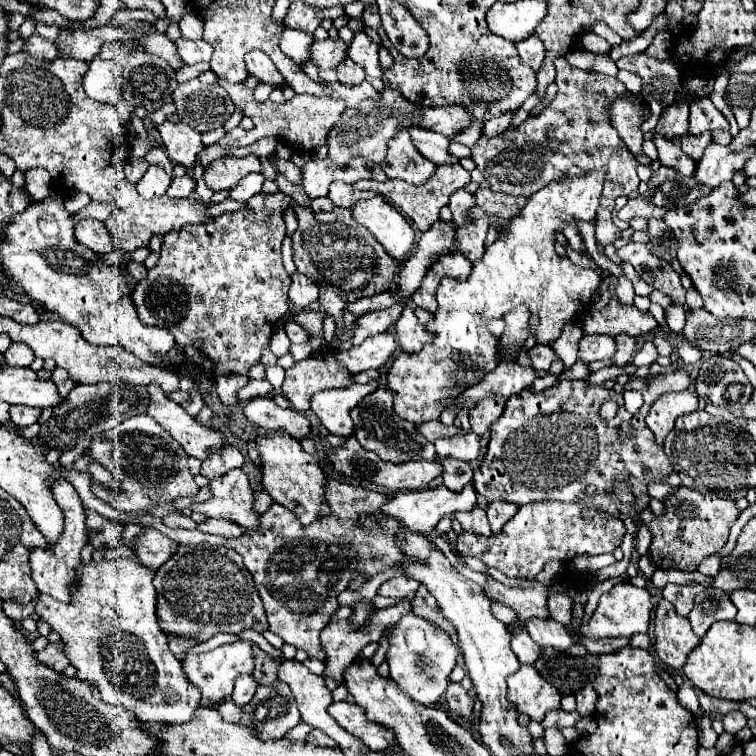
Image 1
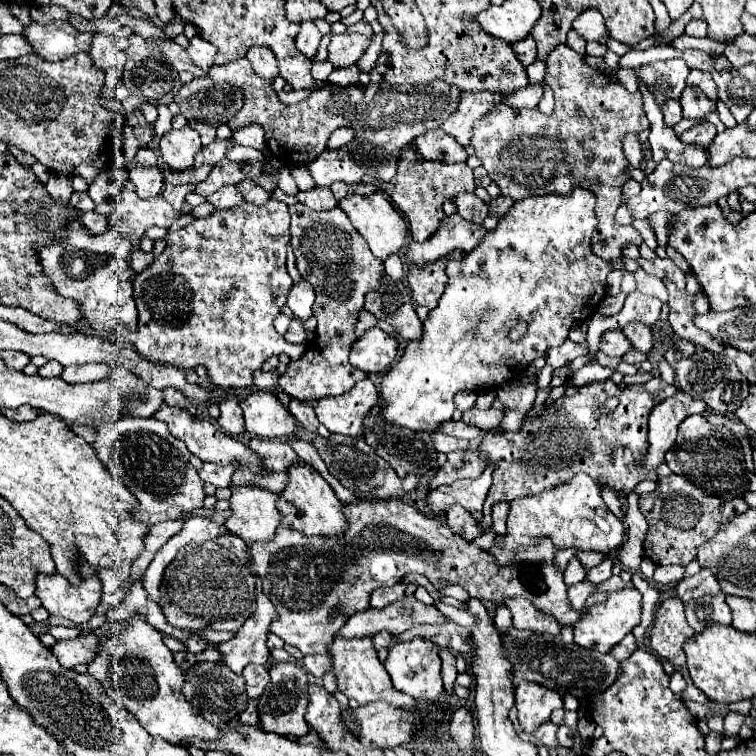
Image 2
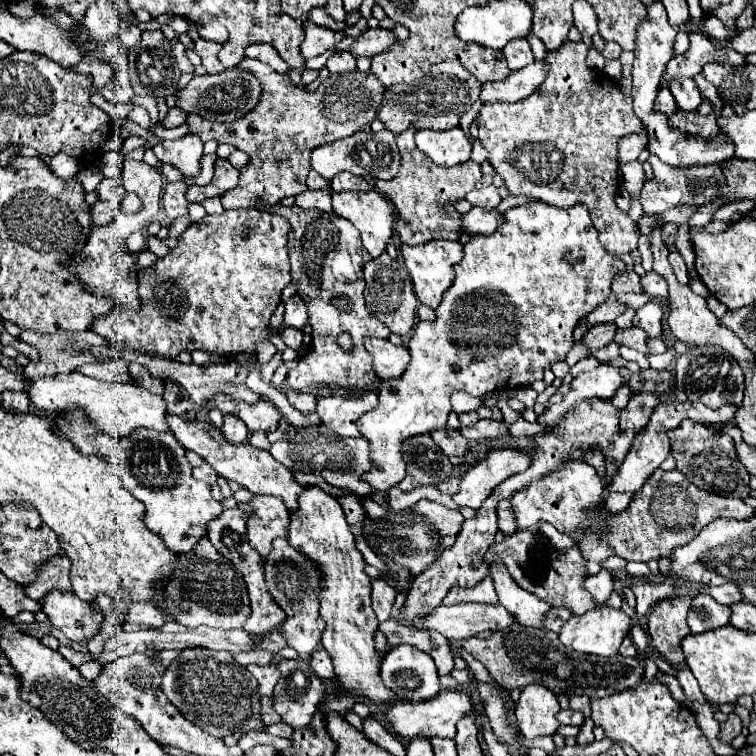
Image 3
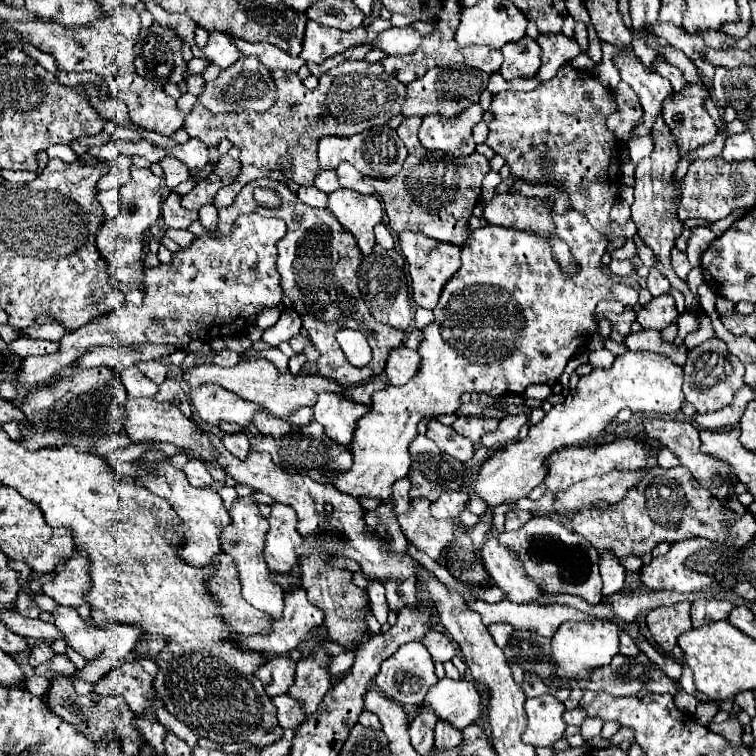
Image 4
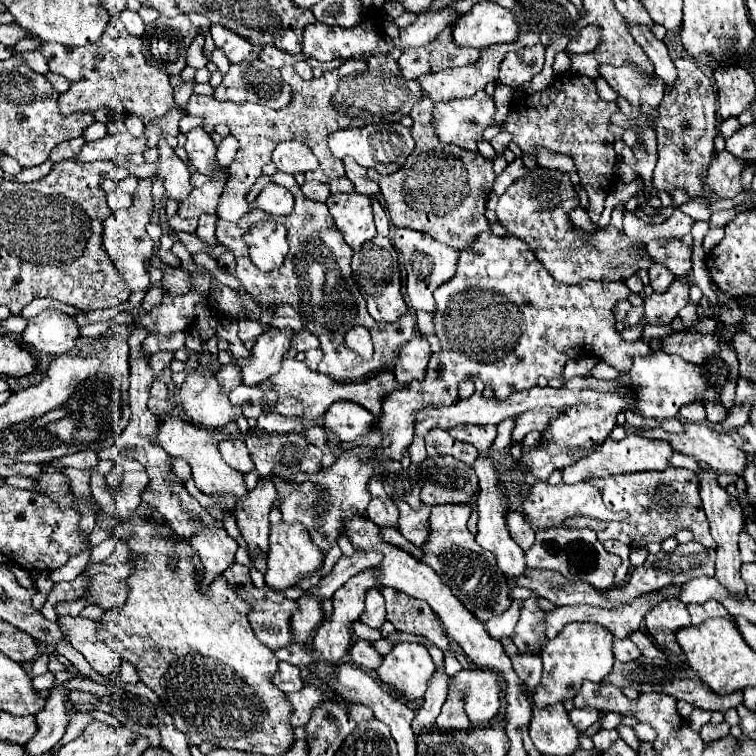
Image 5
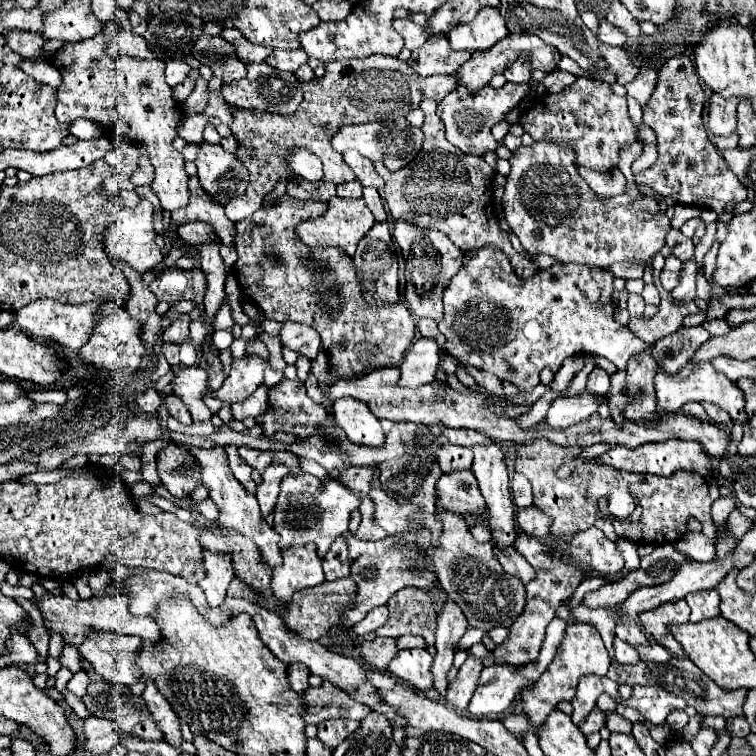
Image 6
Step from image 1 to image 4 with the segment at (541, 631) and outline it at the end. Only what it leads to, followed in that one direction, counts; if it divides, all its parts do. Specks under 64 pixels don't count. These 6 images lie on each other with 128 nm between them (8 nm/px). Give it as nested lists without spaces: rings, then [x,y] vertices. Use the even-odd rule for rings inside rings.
[[[488,536],[486,546],[482,550],[482,560],[494,584],[506,592],[506,598],[510,602],[534,604],[536,598],[540,598],[540,588],[534,584],[532,578],[524,574],[518,556],[510,548],[500,546],[494,536]]]

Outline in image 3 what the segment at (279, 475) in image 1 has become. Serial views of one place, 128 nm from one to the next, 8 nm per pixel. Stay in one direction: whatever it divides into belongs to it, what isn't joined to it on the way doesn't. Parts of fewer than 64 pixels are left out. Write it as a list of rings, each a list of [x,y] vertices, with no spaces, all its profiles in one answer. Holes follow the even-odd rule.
[[[306,486],[298,498],[298,510],[290,516],[288,542],[316,560],[324,574],[324,592],[320,592],[320,616],[326,622],[322,646],[334,660],[340,688],[348,692],[348,696],[362,696],[372,702],[396,700],[396,694],[380,680],[380,656],[374,648],[378,620],[370,608],[370,578],[364,572],[366,562],[356,548],[354,534],[338,500],[318,486]]]

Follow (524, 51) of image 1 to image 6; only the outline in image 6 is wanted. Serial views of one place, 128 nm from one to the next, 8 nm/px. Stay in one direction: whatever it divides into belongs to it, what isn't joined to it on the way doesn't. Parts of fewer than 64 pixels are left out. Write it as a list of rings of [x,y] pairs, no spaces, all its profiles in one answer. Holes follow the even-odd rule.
[[[516,60],[512,62],[506,70],[504,76],[508,82],[516,82],[516,84],[524,84],[532,78],[532,64],[528,64],[528,60]]]

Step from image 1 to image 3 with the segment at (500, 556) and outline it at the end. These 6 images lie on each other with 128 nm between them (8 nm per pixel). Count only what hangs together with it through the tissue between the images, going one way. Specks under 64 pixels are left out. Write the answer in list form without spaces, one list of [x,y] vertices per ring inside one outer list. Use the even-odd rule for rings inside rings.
[[[566,462],[560,470],[532,482],[528,488],[520,490],[512,498],[512,514],[518,530],[548,522],[558,532],[564,532],[578,540],[582,528],[600,526],[600,504],[602,504],[604,482],[596,470],[586,462]]]

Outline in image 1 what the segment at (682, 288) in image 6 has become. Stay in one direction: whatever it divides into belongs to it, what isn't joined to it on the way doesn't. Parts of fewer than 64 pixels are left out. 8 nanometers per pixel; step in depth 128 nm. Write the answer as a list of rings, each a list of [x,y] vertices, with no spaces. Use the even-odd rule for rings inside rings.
[[[626,334],[616,336],[616,354],[612,356],[612,366],[626,366],[632,362],[632,354],[636,350],[636,340]]]

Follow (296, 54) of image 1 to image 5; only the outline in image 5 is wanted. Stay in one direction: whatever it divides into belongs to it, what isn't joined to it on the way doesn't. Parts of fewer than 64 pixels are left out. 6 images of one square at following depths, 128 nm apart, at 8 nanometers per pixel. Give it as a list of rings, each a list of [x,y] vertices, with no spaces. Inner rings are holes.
[[[362,20],[354,28],[316,22],[304,28],[302,52],[318,62],[330,62],[336,58],[352,58],[364,52],[374,52],[376,42],[378,34],[372,20]]]

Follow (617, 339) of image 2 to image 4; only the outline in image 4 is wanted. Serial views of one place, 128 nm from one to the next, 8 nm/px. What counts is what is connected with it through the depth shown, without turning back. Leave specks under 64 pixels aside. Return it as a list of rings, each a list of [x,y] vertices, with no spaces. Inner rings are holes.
[[[640,330],[640,332],[630,332],[624,336],[624,344],[628,350],[646,350],[646,352],[656,352],[662,356],[668,356],[674,364],[684,364],[686,362],[686,346],[676,348],[670,342],[664,342],[656,330]]]

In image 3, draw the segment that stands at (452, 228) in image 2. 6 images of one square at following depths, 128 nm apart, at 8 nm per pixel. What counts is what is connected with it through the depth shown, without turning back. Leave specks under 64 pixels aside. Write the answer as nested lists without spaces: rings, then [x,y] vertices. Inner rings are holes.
[[[472,208],[470,212],[462,214],[462,234],[468,236],[488,236],[500,224],[500,214],[496,210],[482,210]]]

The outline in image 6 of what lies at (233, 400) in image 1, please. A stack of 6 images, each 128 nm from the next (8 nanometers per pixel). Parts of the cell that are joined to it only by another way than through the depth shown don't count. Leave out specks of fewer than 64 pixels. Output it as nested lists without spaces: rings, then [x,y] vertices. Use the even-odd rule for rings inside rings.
[[[226,446],[224,450],[226,450],[226,454],[228,454],[230,470],[232,470],[232,474],[236,476],[236,480],[238,480],[240,484],[244,484],[246,490],[254,492],[254,490],[256,490],[256,484],[254,484],[254,480],[250,478],[252,466],[248,466],[248,464],[238,456],[238,448],[236,448],[236,446]]]

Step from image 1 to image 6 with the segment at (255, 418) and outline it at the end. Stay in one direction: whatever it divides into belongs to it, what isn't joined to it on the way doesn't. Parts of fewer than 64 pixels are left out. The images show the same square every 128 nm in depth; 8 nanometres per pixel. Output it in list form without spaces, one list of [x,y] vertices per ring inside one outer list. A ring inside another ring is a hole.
[[[190,366],[190,368],[178,368],[176,376],[172,380],[176,384],[174,394],[184,402],[192,420],[194,422],[210,420],[210,416],[214,412],[202,400],[204,388],[206,388],[206,382],[208,382],[208,374],[198,366]]]

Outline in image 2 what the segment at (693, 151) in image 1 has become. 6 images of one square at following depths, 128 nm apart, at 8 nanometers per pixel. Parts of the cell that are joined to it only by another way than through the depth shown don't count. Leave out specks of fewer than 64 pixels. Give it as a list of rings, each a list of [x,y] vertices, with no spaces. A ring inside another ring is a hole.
[[[702,122],[702,124],[696,124],[692,126],[690,130],[686,130],[680,140],[684,144],[694,144],[694,146],[702,146],[702,148],[708,148],[708,144],[714,140],[716,136],[716,128],[710,124],[710,122]]]

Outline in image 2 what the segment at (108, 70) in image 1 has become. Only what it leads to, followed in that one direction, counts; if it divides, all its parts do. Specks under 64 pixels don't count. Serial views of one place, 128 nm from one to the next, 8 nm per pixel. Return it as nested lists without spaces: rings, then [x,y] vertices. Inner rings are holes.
[[[98,32],[94,36],[90,56],[96,70],[102,70],[102,72],[106,72],[108,68],[124,68],[124,62],[126,62],[124,52],[116,46],[116,38],[106,32]]]

